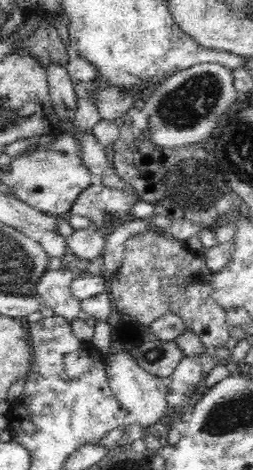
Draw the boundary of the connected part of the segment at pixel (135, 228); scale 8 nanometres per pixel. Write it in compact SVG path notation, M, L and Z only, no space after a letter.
M147 217L144 219L135 218L132 221L123 222L123 224L111 231L111 234L104 238L104 248L103 252L101 252L105 263L103 273L111 276L117 272L121 268L124 258L124 243L131 236L147 231L151 226L153 226L153 223Z

